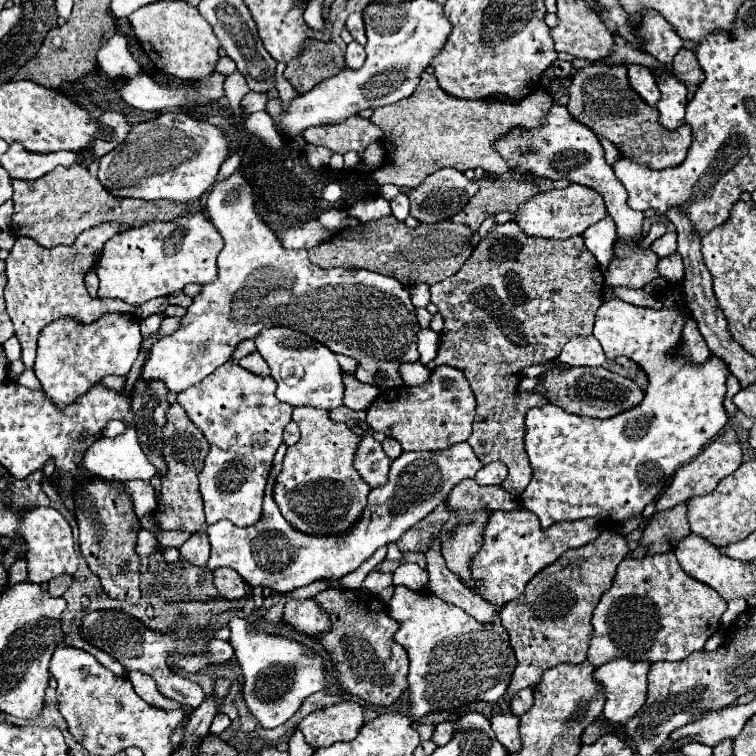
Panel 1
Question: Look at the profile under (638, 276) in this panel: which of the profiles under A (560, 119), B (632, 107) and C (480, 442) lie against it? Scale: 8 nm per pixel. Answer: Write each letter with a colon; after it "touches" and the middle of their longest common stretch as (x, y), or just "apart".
A: touches (627, 242)
B: apart
C: touches (604, 279)

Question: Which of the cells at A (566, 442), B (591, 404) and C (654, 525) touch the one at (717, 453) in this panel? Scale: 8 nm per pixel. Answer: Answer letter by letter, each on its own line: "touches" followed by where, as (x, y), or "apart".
A: touches (701, 450)
B: apart
C: touches (671, 507)

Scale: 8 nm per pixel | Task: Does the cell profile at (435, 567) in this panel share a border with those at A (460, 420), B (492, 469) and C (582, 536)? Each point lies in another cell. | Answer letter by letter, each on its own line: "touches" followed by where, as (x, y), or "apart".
A: apart
B: apart
C: touches (487, 600)

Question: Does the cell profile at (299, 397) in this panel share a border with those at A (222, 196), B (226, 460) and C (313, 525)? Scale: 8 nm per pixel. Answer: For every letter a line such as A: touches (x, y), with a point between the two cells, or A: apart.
A: touches (302, 332)
B: touches (275, 392)
C: touches (311, 406)

